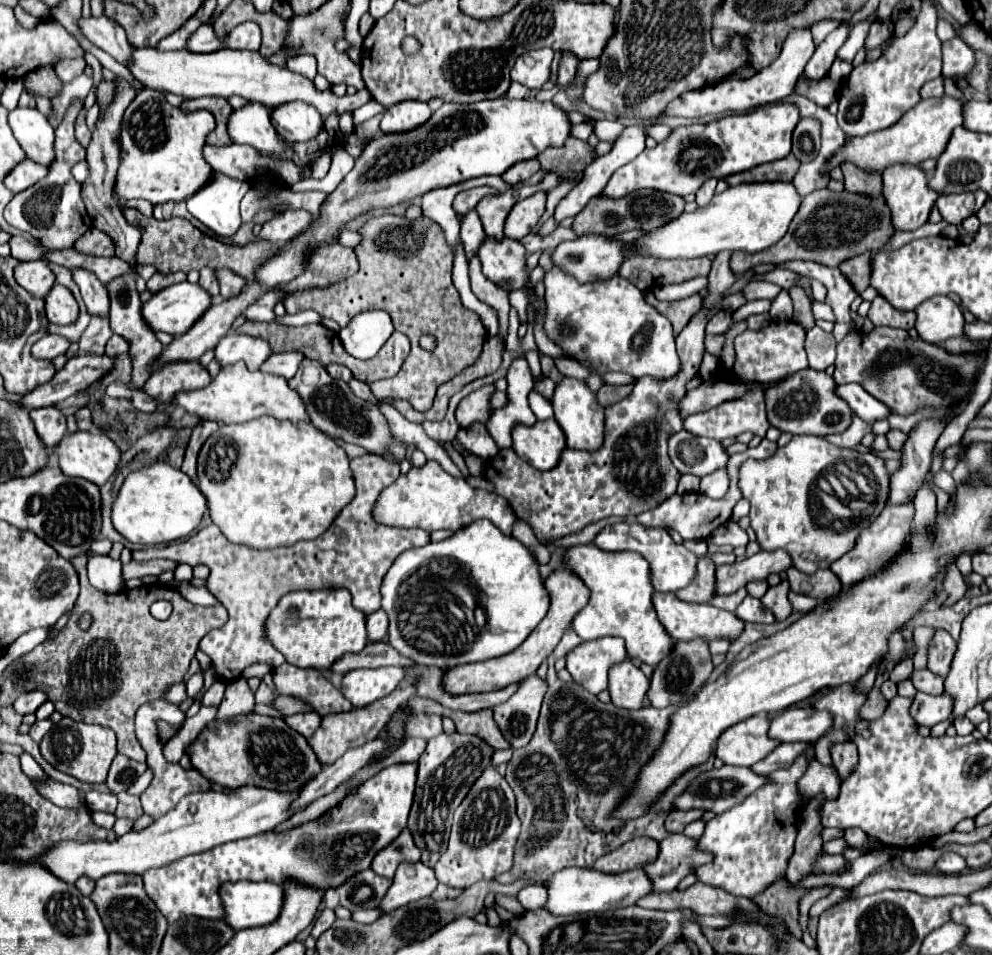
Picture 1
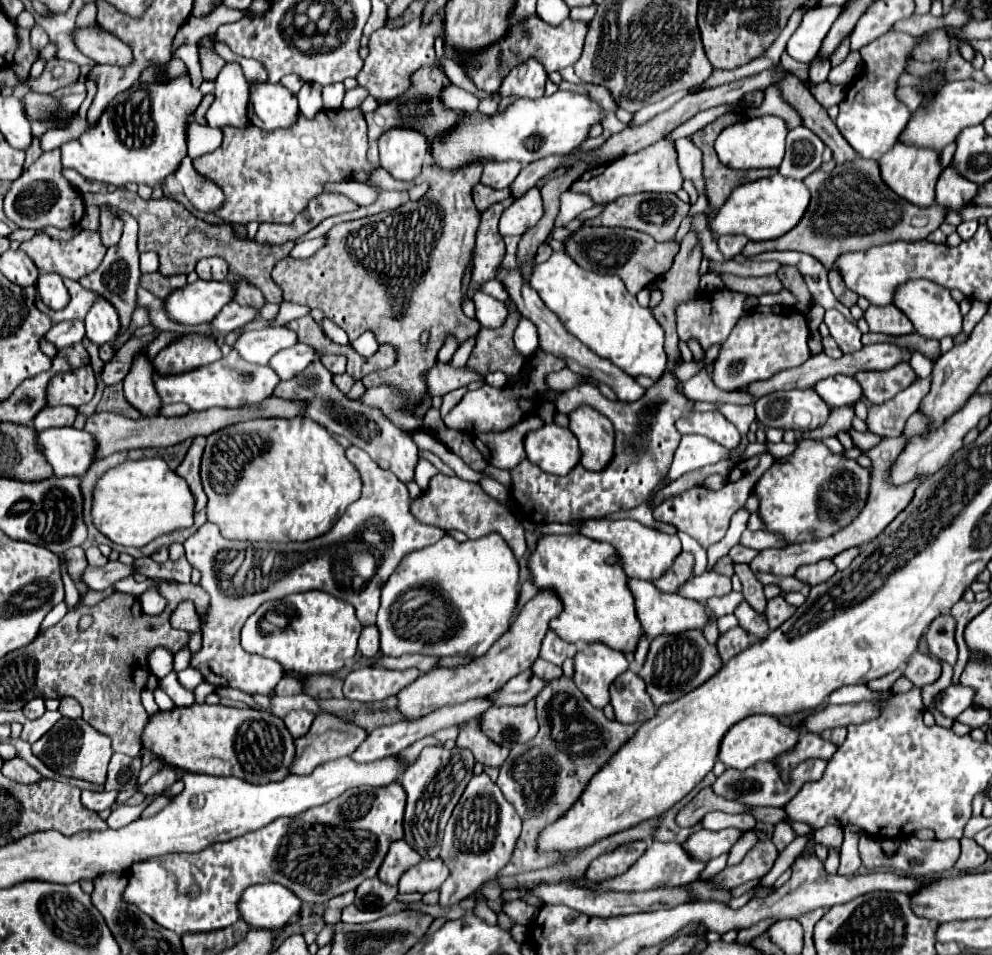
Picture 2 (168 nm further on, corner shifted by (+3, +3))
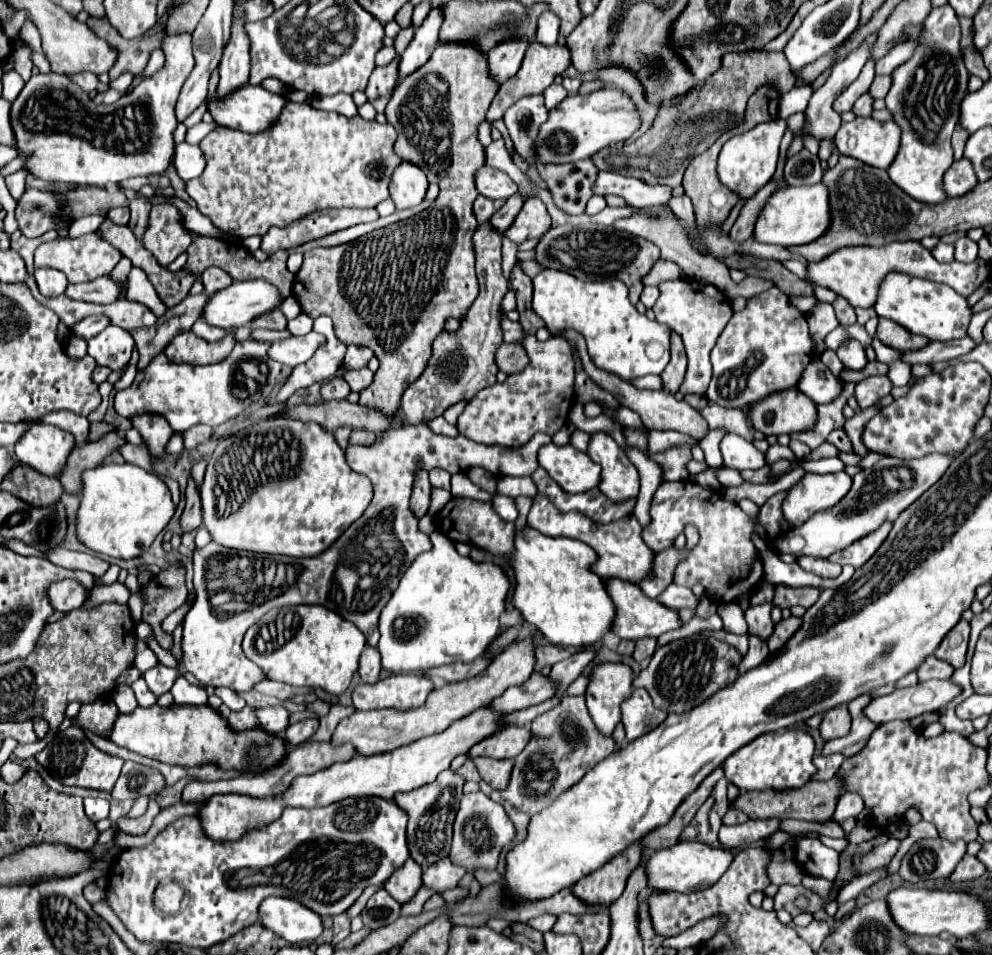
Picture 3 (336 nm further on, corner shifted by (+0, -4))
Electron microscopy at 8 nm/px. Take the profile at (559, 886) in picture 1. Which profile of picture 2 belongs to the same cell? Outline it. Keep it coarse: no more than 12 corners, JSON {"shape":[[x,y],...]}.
{"shape":[[680,843],[648,845],[598,891],[650,891],[700,879],[704,861]]}

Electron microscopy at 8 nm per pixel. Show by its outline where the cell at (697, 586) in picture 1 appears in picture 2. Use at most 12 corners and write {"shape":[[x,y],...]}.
{"shape":[[682,551],[662,577],[652,581],[674,593],[692,577],[692,553]]}

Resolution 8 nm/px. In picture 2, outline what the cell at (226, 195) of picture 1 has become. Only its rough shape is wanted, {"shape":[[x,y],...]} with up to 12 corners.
{"shape":[[186,155],[176,179],[186,197],[206,213],[222,203],[214,183],[200,179]]}

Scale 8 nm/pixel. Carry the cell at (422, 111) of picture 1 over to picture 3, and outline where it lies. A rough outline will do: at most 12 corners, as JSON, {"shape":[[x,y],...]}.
{"shape":[[403,160],[389,192],[397,210],[417,206],[427,192],[425,172]]}

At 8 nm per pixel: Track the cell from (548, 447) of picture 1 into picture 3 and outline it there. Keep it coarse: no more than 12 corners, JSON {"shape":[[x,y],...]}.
{"shape":[[549,442],[539,466],[569,494],[599,484],[581,450]]}

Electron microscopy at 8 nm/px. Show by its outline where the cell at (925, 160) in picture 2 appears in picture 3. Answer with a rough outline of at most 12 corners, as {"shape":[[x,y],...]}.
{"shape":[[951,4],[885,98],[901,126],[889,178],[945,200],[969,72]]}

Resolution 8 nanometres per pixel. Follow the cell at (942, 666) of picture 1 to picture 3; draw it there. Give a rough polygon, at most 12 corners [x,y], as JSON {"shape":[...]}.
{"shape":[[959,620],[935,650],[953,668],[965,664],[970,623]]}

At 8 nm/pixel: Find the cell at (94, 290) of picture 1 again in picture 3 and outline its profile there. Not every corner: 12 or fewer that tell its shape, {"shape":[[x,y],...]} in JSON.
{"shape":[[109,324],[87,344],[89,356],[111,370],[129,362],[131,332]]}

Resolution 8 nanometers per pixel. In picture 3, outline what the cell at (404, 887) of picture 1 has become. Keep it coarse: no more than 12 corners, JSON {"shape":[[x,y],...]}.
{"shape":[[449,858],[431,864],[423,872],[423,886],[433,892],[455,888],[465,868]]}

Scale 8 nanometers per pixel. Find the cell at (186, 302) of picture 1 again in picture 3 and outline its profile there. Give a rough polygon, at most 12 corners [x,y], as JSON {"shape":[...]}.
{"shape":[[265,280],[233,282],[209,296],[201,318],[239,328],[277,308]]}

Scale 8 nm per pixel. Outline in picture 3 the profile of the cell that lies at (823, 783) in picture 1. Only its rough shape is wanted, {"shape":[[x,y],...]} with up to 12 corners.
{"shape":[[869,694],[849,702],[851,732],[825,742],[819,754],[857,754],[877,724],[861,712]]}

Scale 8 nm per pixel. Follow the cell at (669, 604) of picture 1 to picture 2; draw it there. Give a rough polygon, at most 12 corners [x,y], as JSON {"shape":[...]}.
{"shape":[[628,579],[636,617],[650,639],[702,629],[702,603]]}

